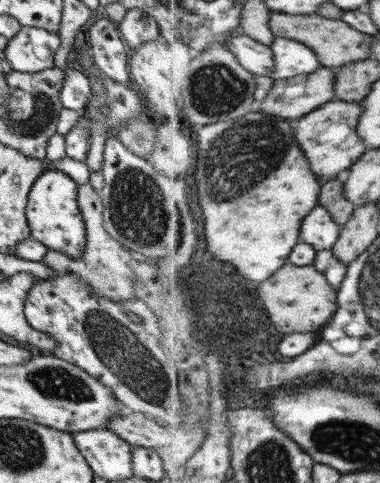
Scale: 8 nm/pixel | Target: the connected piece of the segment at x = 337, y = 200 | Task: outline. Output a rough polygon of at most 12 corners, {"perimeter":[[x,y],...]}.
{"perimeter":[[346,174],[323,183],[319,203],[341,227],[358,207],[344,195]]}

